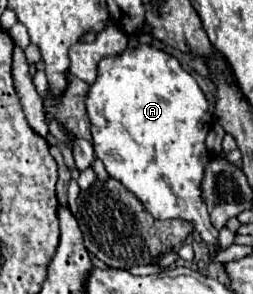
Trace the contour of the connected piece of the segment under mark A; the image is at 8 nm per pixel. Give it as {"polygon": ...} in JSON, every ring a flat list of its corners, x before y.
{"polygon":[[149,45,127,47,119,55,105,55,97,63,97,79,89,85,85,99,87,115,91,121,91,135,95,155,105,163,107,173,113,179,119,179,145,209,155,219,187,219,195,225,197,233,215,255,219,253,217,235,219,231,211,225,205,203,201,201,201,179,203,169,209,161,209,151,205,147,205,137,211,129,213,117,209,113,207,99,199,89,197,81,181,67,181,63,167,51]]}

